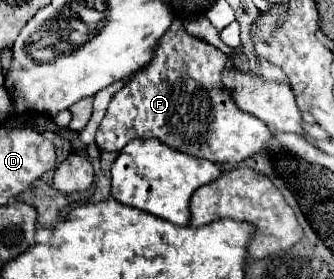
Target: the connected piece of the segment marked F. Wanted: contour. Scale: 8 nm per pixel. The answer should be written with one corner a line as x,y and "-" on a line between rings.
174,19
160,39
160,45
156,45
152,61
136,71
110,99
96,131
96,145
100,151
122,151
136,137
156,137
182,153
228,165
238,165
254,153
260,153
272,139
272,131
258,117
242,113
230,101
222,89
224,67
234,67
228,55
188,35
182,21

